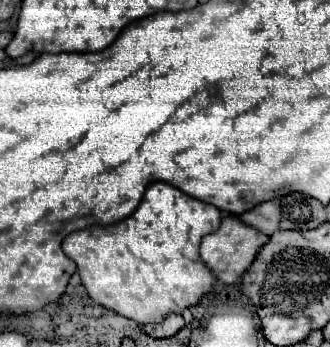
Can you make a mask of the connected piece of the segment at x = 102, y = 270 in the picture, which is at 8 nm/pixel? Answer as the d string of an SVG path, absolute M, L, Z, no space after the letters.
M167 182L149 184L137 210L121 222L109 226L89 226L85 230L71 232L63 240L63 252L77 264L77 272L87 294L105 308L135 320L137 324L161 322L169 312L183 312L197 304L205 292L215 284L215 276L203 266L199 258L199 242L205 234L211 234L221 224L221 210L203 200L191 198Z

